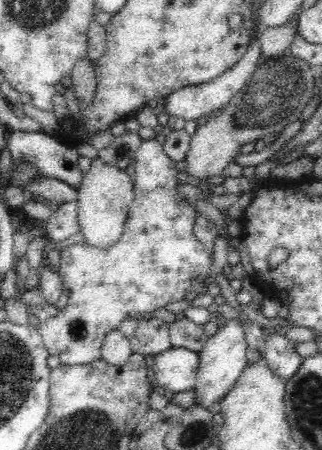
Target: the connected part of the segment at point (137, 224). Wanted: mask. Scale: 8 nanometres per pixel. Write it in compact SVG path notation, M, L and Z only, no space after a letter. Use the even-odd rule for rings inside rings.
M156 138L144 139L141 147L138 148L138 152L135 154L133 166L136 170L133 183L133 195L135 196L134 202L128 211L128 217L126 223L124 223L124 233L122 237L115 244L108 247L99 248L88 244L88 242L78 243L76 245L68 245L66 248L60 250L60 265L55 268L62 279L63 291L68 292L68 303L64 309L56 312L56 315L48 318L44 323L39 324L39 332L43 337L44 345L47 347L50 356L58 355L60 363L66 365L86 365L92 363L92 361L100 360L101 353L100 347L102 347L102 341L106 337L106 333L110 333L112 329L116 329L125 319L134 317L134 319L142 319L144 313L153 312L155 309L160 309L170 303L180 302L185 299L188 293L194 291L195 286L206 280L206 275L210 271L212 263L211 256L206 252L204 245L200 243L194 236L193 230L197 221L199 213L195 209L194 203L184 198L177 187L180 185L180 181L176 179L177 170L175 162L163 151L163 145L160 145Z

